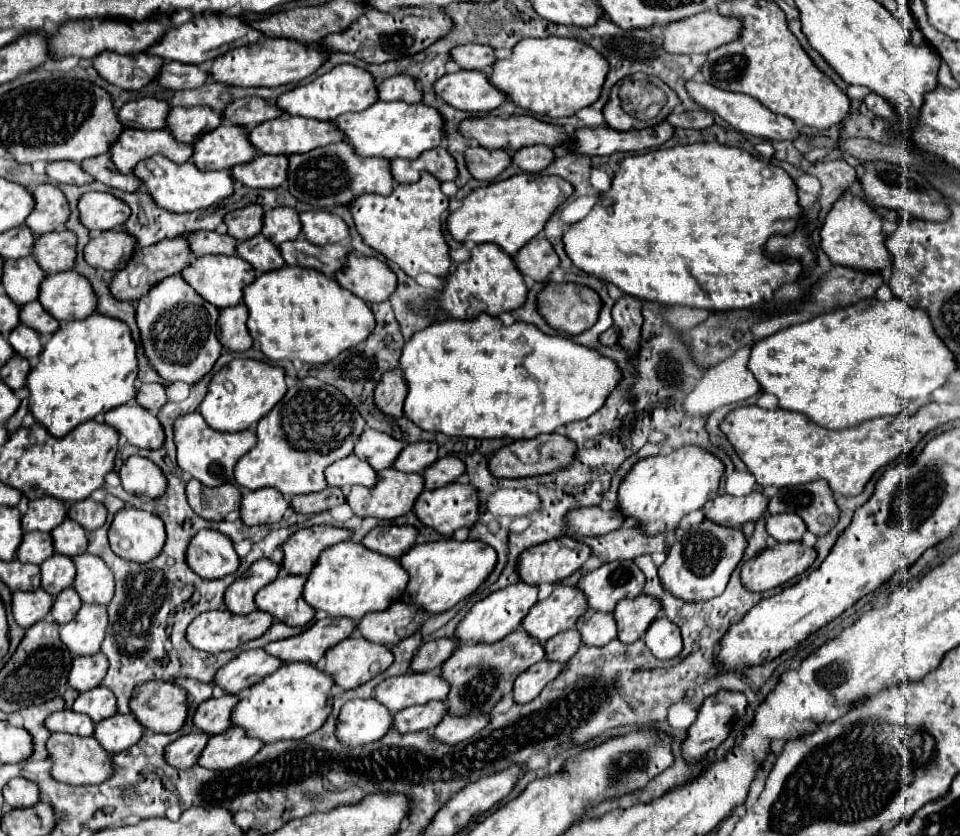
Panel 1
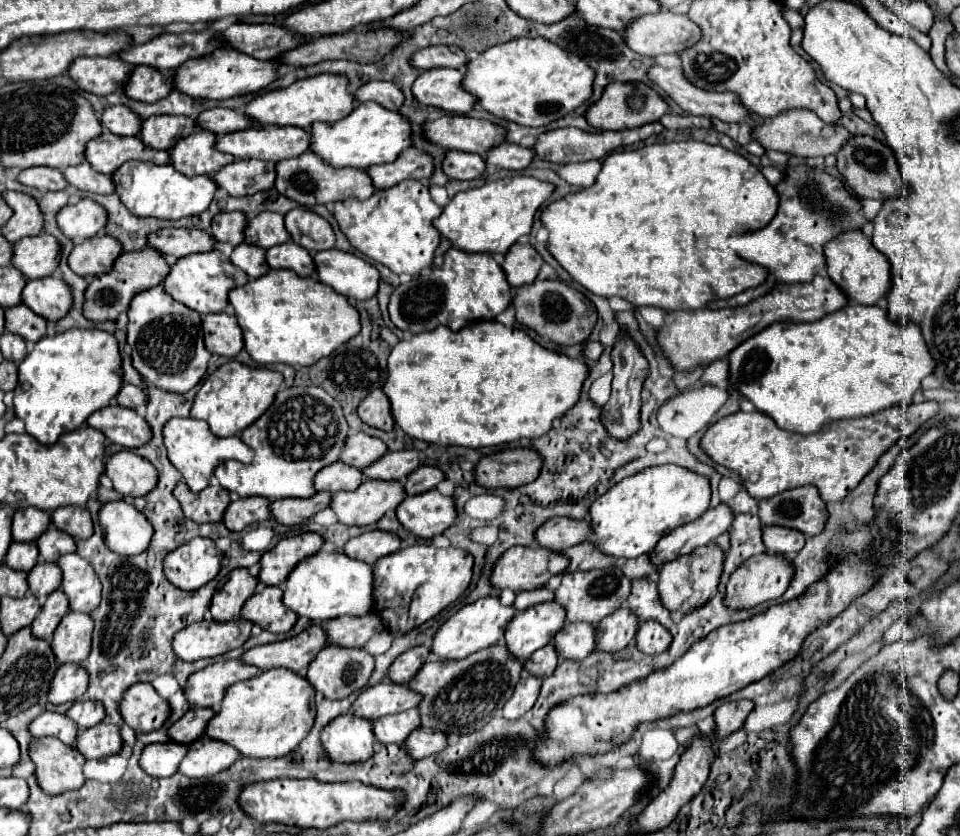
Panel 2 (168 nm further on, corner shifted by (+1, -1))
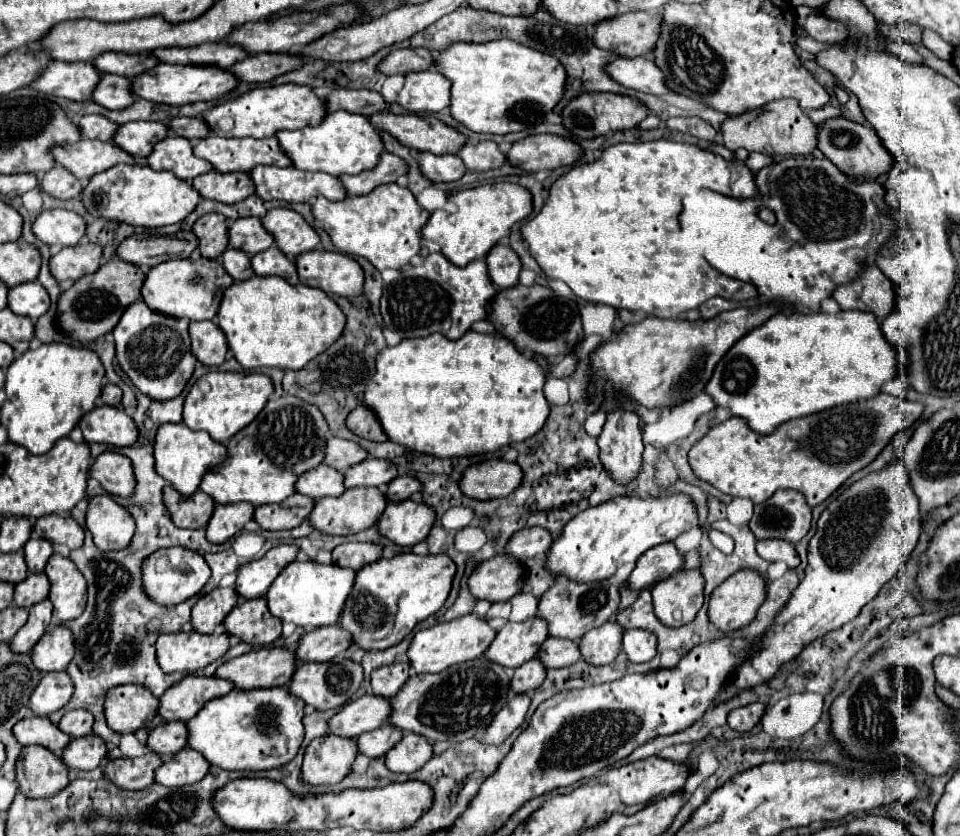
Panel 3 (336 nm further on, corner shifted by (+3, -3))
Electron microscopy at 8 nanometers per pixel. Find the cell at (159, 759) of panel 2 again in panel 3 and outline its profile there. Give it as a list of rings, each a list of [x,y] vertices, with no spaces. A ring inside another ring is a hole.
[[[146,752],[138,758],[110,760],[102,776],[122,790],[144,790],[154,784],[154,770],[162,764],[162,758],[154,752]]]

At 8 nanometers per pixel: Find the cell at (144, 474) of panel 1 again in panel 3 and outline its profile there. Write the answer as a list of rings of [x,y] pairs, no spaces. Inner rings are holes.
[[[102,452],[90,466],[90,476],[102,484],[110,496],[132,496],[134,472],[132,462],[118,452]]]

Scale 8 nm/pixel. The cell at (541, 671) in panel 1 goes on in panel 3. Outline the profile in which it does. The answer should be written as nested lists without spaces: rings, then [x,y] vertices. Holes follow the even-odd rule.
[[[514,696],[492,720],[492,724],[486,728],[482,742],[484,744],[502,744],[522,722],[526,716],[526,710],[530,706],[528,696]]]

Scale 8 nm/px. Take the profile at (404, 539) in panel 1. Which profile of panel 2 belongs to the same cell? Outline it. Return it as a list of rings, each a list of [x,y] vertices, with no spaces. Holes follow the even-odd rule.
[[[374,530],[374,532],[366,532],[362,536],[352,538],[344,546],[344,552],[350,558],[356,558],[356,560],[362,560],[368,564],[376,564],[380,558],[400,550],[400,546],[402,546],[402,540],[398,534]]]

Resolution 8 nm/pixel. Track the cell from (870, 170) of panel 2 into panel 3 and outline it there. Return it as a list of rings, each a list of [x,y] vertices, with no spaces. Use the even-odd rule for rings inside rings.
[[[844,116],[830,118],[824,124],[818,124],[818,150],[828,160],[832,160],[844,174],[850,174],[856,178],[864,178],[864,176],[880,178],[880,176],[886,176],[892,168],[892,156],[888,156],[888,150],[882,146],[874,128],[862,126]]]

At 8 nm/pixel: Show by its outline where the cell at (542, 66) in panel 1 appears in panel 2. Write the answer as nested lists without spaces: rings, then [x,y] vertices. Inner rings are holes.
[[[516,38],[506,44],[496,44],[488,48],[486,52],[478,54],[466,64],[466,76],[464,76],[464,88],[478,96],[478,104],[492,112],[498,118],[512,120],[524,126],[546,126],[570,112],[574,112],[578,106],[582,106],[592,96],[592,84],[594,84],[594,70],[582,58],[576,54],[570,54],[568,50],[562,50],[560,46],[554,46],[554,42],[546,42],[546,38]]]

